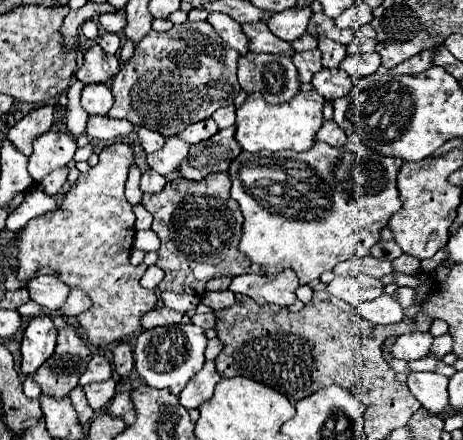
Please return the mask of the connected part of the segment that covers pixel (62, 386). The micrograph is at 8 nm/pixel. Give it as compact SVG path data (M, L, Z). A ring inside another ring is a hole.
M68 324L58 330L58 342L54 354L32 376L44 394L52 398L64 398L78 386L78 378L86 370L92 352L88 344L78 336L76 328Z

